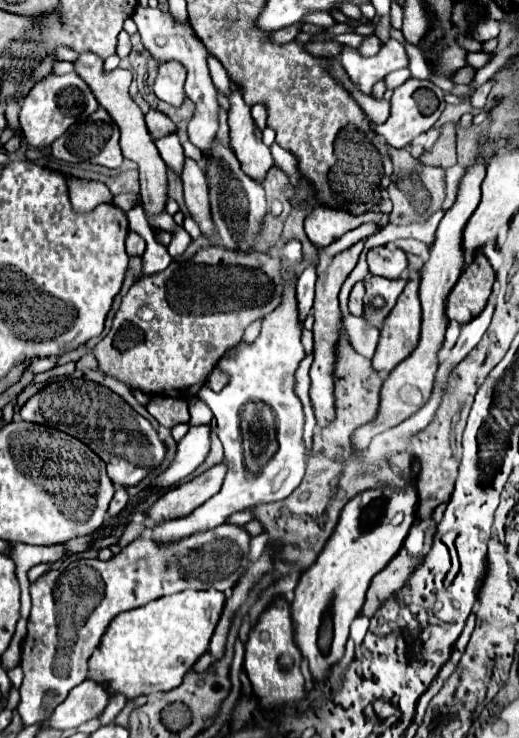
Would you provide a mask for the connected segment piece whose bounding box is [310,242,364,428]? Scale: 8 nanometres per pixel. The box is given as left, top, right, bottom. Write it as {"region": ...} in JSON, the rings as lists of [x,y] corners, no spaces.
{"region":[[[364,242],[354,244],[352,248],[344,250],[342,254],[334,256],[332,264],[326,268],[326,276],[318,276],[316,280],[316,294],[314,294],[314,360],[310,366],[310,400],[314,406],[314,414],[316,414],[316,422],[320,428],[324,428],[326,424],[330,424],[336,416],[336,404],[334,404],[334,368],[336,368],[336,344],[340,338],[340,330],[342,330],[342,312],[338,306],[338,292],[344,284],[344,280],[348,278],[348,274],[354,270],[358,256],[362,252]]]}

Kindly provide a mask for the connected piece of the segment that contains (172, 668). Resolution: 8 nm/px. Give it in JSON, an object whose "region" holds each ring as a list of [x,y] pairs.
{"region":[[[184,590],[116,616],[94,658],[90,658],[88,678],[104,678],[110,694],[122,692],[128,700],[180,686],[184,674],[208,652],[224,602],[226,596],[218,590]]]}

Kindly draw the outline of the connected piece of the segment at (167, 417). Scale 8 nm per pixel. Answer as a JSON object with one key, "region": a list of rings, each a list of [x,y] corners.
{"region":[[[154,396],[148,404],[148,412],[160,422],[160,426],[166,428],[190,420],[188,404],[180,398],[170,398],[170,396]]]}

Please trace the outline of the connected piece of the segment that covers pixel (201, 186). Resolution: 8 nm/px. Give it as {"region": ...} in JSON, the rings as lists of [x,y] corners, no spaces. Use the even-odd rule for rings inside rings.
{"region":[[[186,158],[186,168],[182,174],[184,182],[184,200],[190,216],[200,226],[202,236],[214,238],[214,222],[210,216],[210,200],[208,200],[208,182],[204,170],[190,158]]]}

